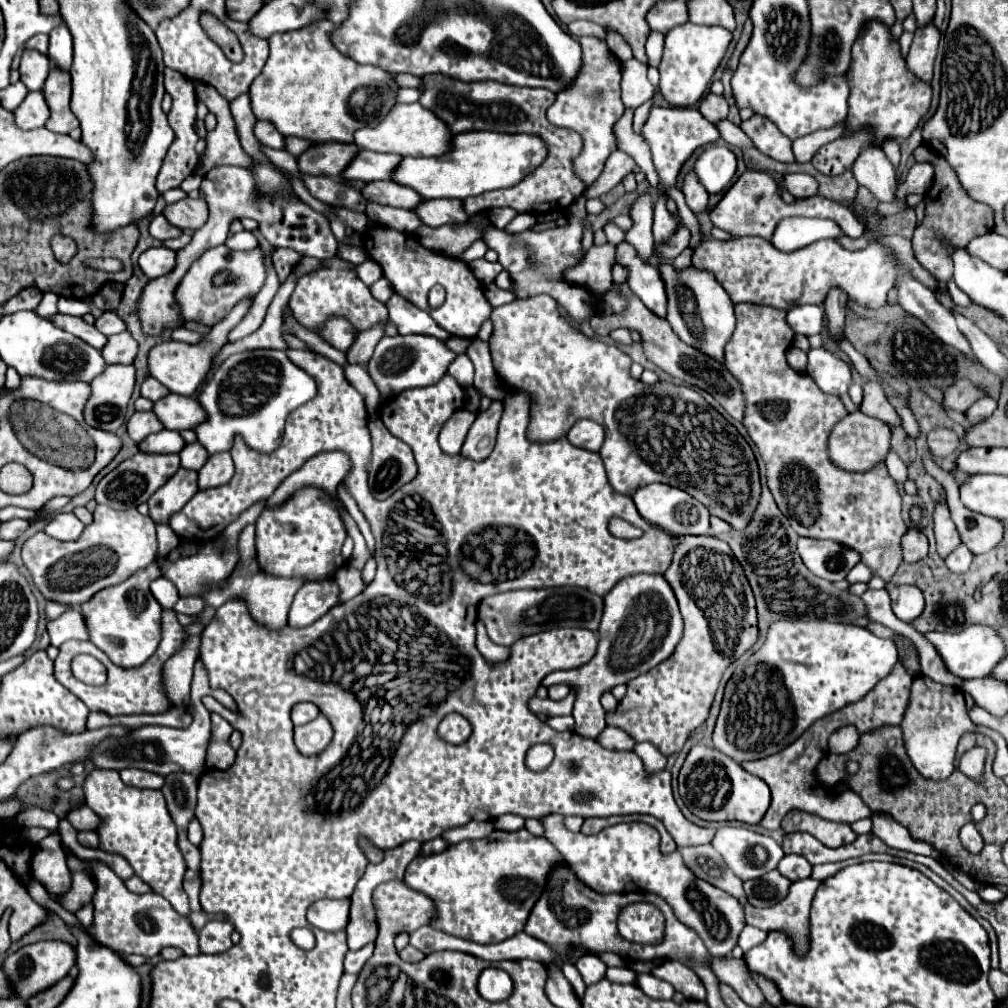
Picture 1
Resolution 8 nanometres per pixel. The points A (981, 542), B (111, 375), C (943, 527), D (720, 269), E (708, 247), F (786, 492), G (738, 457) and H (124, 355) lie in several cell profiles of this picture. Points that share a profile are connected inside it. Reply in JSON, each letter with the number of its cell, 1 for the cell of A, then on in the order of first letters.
{"A":1,"B":2,"C":3,"D":4,"E":4,"F":5,"G":6,"H":7}

